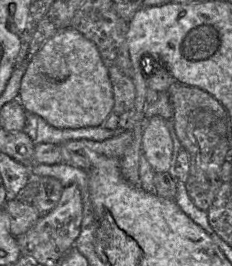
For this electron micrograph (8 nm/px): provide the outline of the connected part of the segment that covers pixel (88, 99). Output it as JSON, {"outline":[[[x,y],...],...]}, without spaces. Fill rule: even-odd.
{"outline":[[[70,26],[49,38],[27,61],[19,101],[24,109],[58,129],[99,127],[114,107],[109,72],[97,46]]]}

